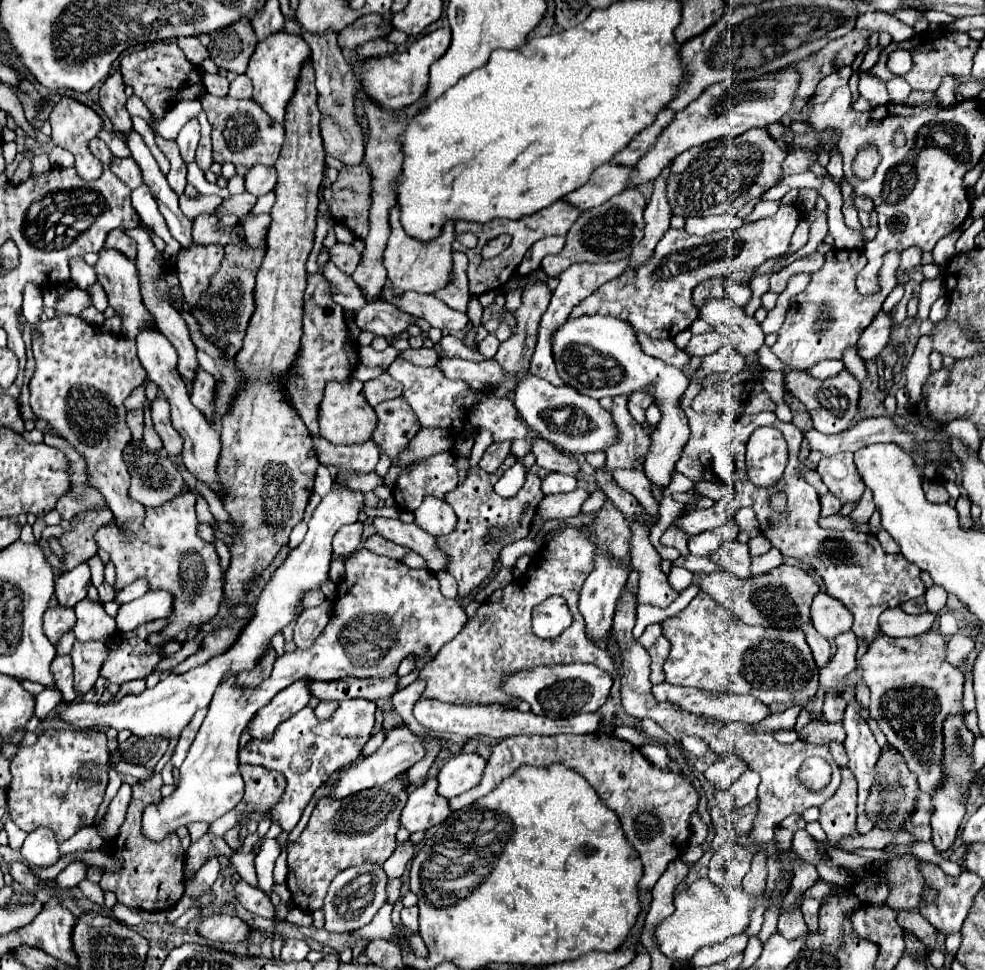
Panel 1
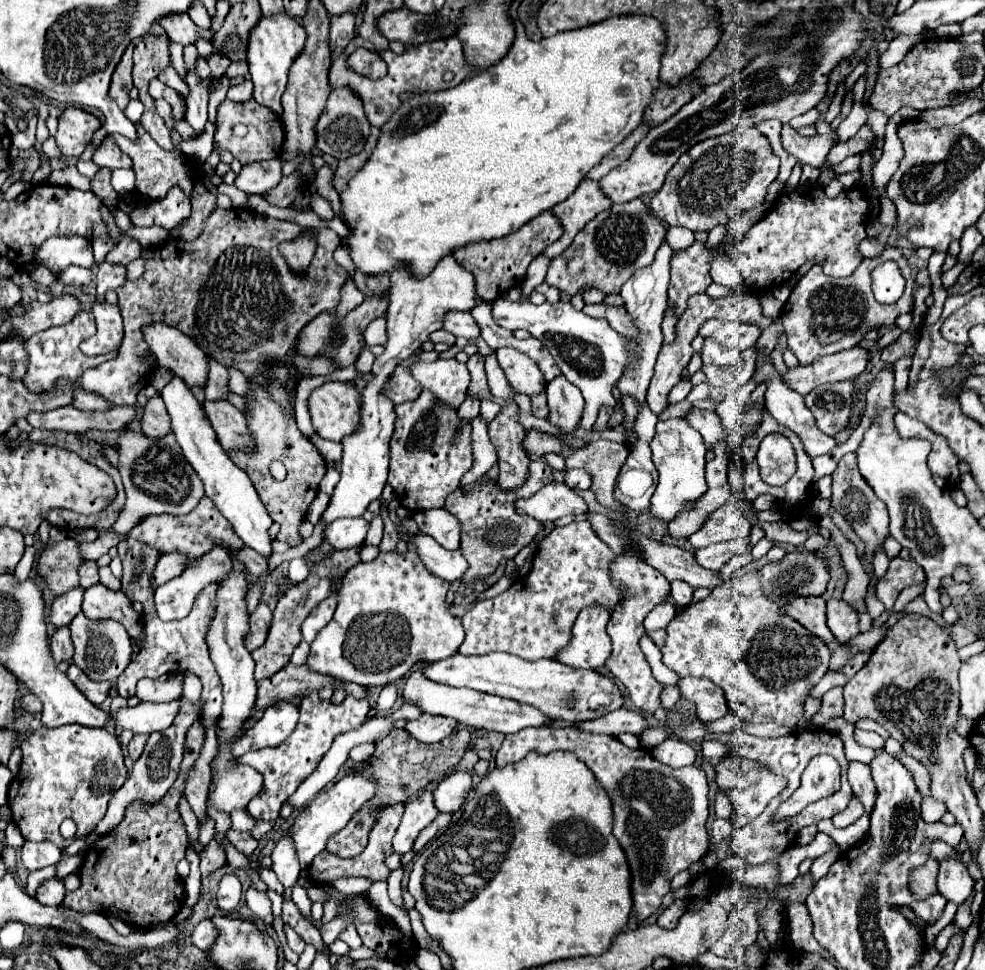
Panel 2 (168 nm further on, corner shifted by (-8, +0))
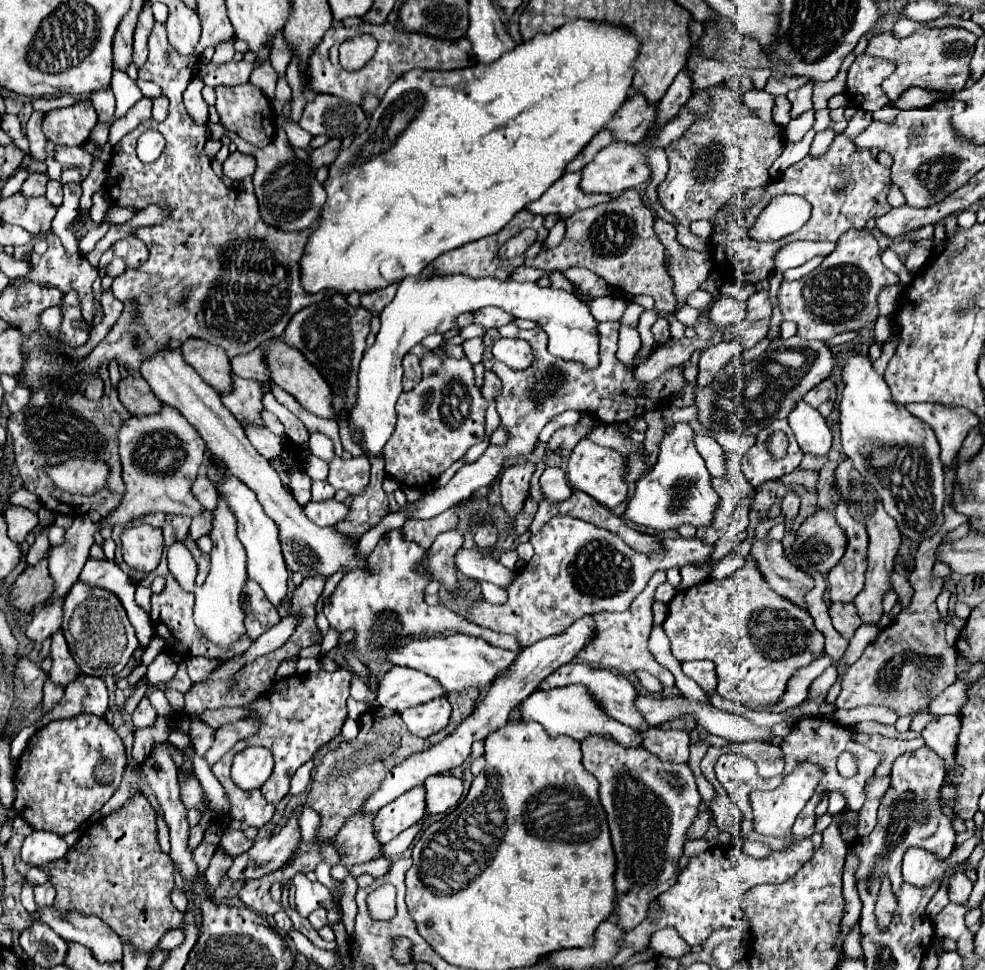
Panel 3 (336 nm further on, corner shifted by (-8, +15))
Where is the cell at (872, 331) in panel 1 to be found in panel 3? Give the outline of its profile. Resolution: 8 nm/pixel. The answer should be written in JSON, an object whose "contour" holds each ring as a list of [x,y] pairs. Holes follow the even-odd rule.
{"contour":[[[800,336],[788,340],[778,338],[770,342],[760,358],[742,362],[738,368],[724,366],[708,386],[694,386],[698,422],[712,432],[730,430],[756,436],[762,428],[770,426],[772,420],[788,418],[804,394],[830,376],[832,364],[834,356],[824,342],[804,340]]]}

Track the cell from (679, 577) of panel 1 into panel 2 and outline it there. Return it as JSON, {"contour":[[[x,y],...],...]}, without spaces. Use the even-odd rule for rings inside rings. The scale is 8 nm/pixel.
{"contour":[[[680,579],[670,583],[670,593],[672,593],[672,599],[676,605],[688,605],[692,601],[692,591],[694,589],[690,585],[682,583]]]}

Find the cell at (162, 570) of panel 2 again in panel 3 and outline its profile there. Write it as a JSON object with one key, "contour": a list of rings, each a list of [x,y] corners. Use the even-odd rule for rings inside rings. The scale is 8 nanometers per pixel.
{"contour":[[[204,512],[204,514],[196,516],[196,518],[192,518],[190,534],[192,534],[192,538],[194,538],[194,540],[198,540],[200,536],[208,534],[208,532],[210,532],[210,528],[212,528],[212,514],[210,514],[210,512]]]}

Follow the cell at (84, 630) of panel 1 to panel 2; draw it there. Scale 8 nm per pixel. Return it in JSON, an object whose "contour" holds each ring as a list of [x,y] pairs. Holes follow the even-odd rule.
{"contour":[[[94,585],[86,589],[82,613],[90,621],[112,619],[112,621],[122,623],[132,639],[144,633],[140,627],[140,615],[132,609],[132,601],[124,597],[122,591],[110,591],[104,585]]]}

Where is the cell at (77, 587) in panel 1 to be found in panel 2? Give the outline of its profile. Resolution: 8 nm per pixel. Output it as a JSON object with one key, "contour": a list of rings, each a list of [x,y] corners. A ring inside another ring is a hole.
{"contour":[[[74,587],[66,591],[64,595],[56,597],[52,603],[52,613],[50,613],[50,623],[56,627],[60,625],[70,625],[70,621],[80,613],[80,605],[84,601],[84,587]]]}

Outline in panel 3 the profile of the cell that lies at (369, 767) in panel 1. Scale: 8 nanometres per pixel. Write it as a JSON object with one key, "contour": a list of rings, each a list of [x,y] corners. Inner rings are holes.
{"contour":[[[300,808],[294,810],[292,818],[286,822],[286,826],[280,830],[280,834],[272,836],[272,840],[262,842],[256,840],[254,846],[236,856],[232,860],[232,866],[228,868],[226,876],[232,882],[244,882],[244,880],[252,880],[252,878],[260,878],[264,874],[270,874],[278,868],[282,868],[288,858],[292,858],[292,854],[296,852],[296,848],[302,846],[302,836],[300,836],[300,828],[298,828],[298,816],[300,816]]]}

